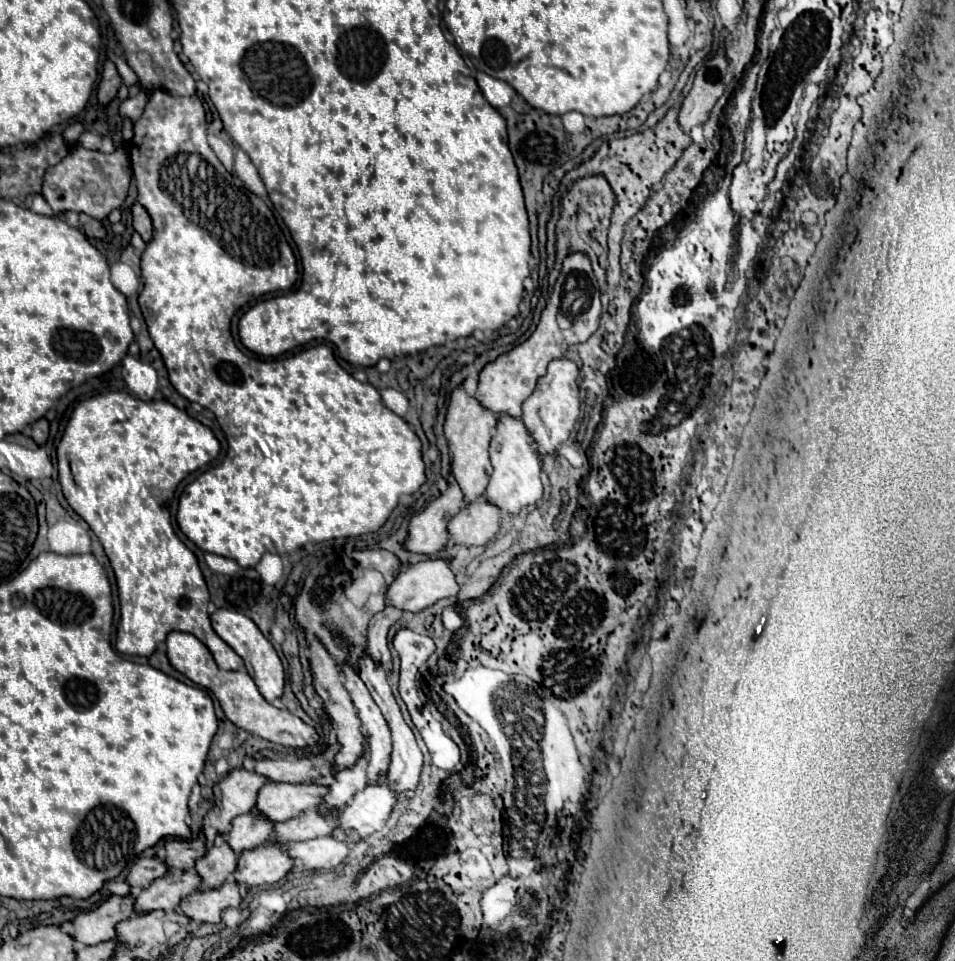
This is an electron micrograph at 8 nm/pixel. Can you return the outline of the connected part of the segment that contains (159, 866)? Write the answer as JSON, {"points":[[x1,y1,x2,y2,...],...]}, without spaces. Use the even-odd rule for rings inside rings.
{"points":[[138,858,136,864,130,868,126,882,130,886,138,886,138,888,148,888,152,880,162,878,166,874,168,866,162,860,156,858]]}

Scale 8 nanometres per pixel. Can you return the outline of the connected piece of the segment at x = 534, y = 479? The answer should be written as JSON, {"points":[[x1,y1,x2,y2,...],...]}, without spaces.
{"points":[[500,416,494,438,490,442,490,462,494,472,490,476,490,484,486,488,486,500,496,506,500,512,518,514,524,506,536,504,542,498,542,482,540,482,540,456,534,450,534,442,528,436,520,418]]}

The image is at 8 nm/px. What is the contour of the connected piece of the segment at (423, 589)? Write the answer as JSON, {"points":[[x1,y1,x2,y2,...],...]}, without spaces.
{"points":[[424,560,418,562,398,574,398,578,388,586,386,598,392,606,406,610,406,612,422,612,424,608,432,606,434,602,442,598,450,598,458,594,458,584,454,580,454,572,450,570,450,564,444,560]]}

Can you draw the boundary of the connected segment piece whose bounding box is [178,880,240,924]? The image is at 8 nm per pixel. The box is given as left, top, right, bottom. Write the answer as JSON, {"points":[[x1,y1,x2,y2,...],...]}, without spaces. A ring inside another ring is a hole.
{"points":[[224,882,220,890,200,890,186,896,180,904,180,912,184,912,192,922,216,924,220,922,220,914,228,906,240,906,240,894,236,882]]}

